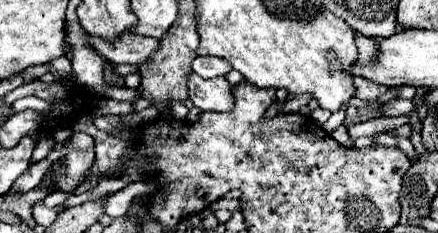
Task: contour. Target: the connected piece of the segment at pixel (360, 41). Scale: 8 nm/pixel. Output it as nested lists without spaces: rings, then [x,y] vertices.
[[[355,34],[355,44],[359,48],[359,62],[361,64],[367,64],[367,62],[373,62],[373,58],[377,58],[377,44],[375,44],[375,38],[369,38],[369,36],[363,36],[363,34]]]

